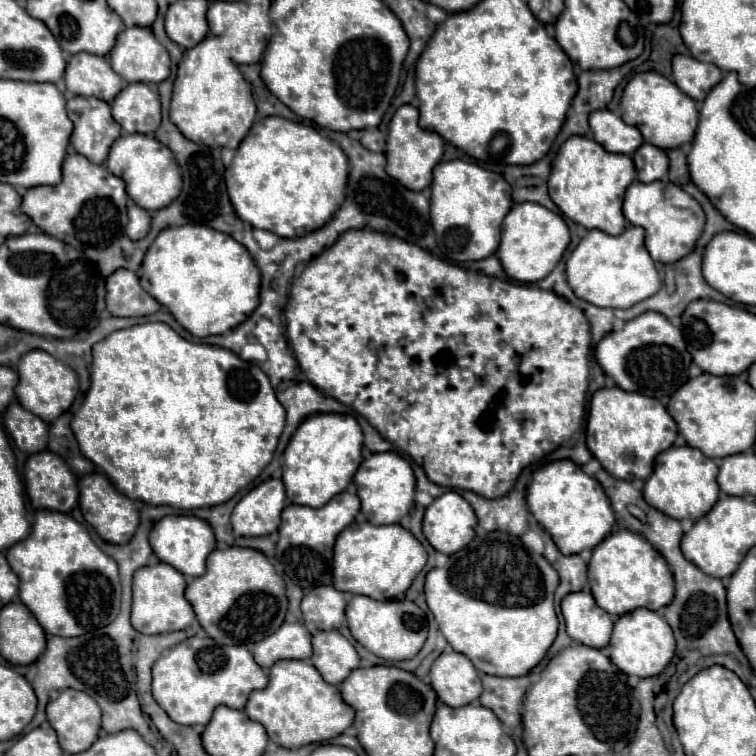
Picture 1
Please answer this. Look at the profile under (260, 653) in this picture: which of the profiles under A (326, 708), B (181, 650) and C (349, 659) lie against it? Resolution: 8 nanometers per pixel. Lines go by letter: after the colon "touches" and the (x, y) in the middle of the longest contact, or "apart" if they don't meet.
A: touches (288, 659)
B: touches (258, 663)
C: touches (311, 645)

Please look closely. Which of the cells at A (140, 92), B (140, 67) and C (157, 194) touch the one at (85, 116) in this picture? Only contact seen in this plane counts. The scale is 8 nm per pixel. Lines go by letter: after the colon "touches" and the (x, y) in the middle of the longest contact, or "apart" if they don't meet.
A: touches (114, 118)
B: apart
C: touches (110, 147)

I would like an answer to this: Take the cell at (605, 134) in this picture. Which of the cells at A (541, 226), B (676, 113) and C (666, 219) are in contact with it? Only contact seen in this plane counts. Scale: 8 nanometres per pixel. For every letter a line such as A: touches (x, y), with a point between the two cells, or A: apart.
A: apart
B: touches (630, 124)
C: apart

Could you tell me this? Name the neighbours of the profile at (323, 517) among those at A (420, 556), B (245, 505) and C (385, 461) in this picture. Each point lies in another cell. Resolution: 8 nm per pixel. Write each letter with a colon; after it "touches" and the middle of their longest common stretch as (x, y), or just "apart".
A: touches (332, 549)
B: touches (280, 517)
C: touches (359, 500)

